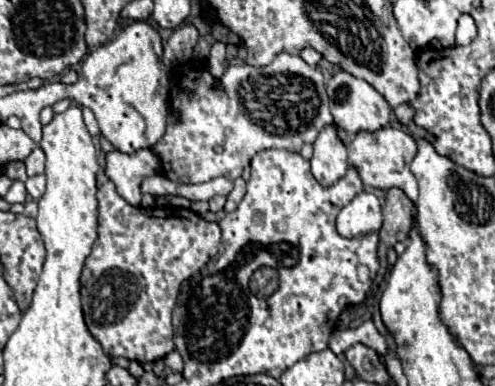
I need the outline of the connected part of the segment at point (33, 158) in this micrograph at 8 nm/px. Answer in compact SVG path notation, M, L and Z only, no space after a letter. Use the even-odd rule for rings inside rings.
M35 147L31 151L31 155L25 159L25 167L27 167L27 175L37 175L37 173L43 173L45 169L45 153L41 151L41 147Z

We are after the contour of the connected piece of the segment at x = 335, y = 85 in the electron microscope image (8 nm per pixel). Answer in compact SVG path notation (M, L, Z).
M339 71L327 83L327 95L331 101L331 115L343 131L349 135L357 135L357 131L379 131L381 127L389 125L391 107L381 93L377 93L367 81L353 77L351 73Z

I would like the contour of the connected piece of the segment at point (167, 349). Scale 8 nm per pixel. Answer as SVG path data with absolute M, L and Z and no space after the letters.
M109 179L99 185L99 237L93 245L89 259L81 273L81 299L85 323L93 337L103 345L109 357L125 357L129 361L153 363L163 359L175 349L171 311L179 295L179 287L185 279L199 273L219 251L221 229L217 223L209 223L191 209L181 207L133 207L121 195Z

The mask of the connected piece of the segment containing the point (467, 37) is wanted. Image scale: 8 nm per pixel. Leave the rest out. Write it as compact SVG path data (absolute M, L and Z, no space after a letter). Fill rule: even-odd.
M461 15L459 27L457 27L457 45L469 45L477 37L477 27L471 15Z

